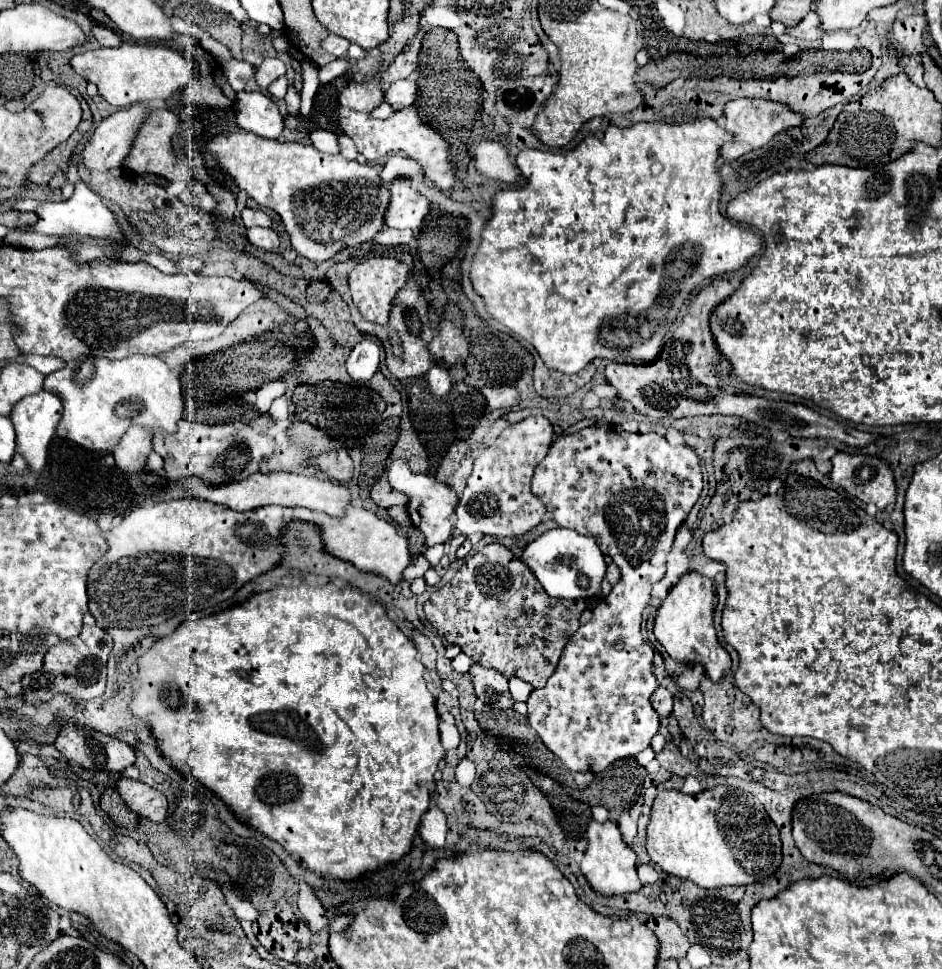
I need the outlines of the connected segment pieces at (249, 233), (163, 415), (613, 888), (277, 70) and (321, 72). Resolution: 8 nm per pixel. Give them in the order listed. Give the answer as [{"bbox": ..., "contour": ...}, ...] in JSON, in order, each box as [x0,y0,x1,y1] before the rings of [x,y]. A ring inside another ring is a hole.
[{"bbox":[246,227,280,251],"contour":[[[250,227],[250,229],[246,229],[246,239],[254,247],[266,249],[266,251],[276,251],[278,245],[280,245],[278,235],[274,233],[274,229],[264,229],[264,227]]]},{"bbox":[44,355,184,453],"contour":[[[132,355],[122,361],[80,357],[64,369],[46,375],[44,389],[58,395],[64,405],[56,434],[84,449],[108,449],[112,453],[132,425],[140,425],[152,433],[172,433],[184,415],[180,377],[162,359],[150,355]],[[76,375],[84,375],[84,379],[78,381]]]},{"bbox":[580,821,642,897],"contour":[[[590,821],[588,841],[590,841],[590,845],[588,845],[588,851],[580,863],[580,869],[596,895],[602,895],[602,897],[626,895],[626,893],[634,893],[642,887],[638,881],[638,875],[636,875],[636,853],[622,843],[616,823]]]},{"bbox":[256,59,286,89],"contour":[[[264,59],[262,65],[256,71],[256,83],[266,89],[272,81],[276,81],[278,77],[282,77],[286,73],[286,65],[282,59]]]},{"bbox":[318,59,348,84],"contour":[[[336,59],[336,61],[320,67],[318,69],[318,77],[321,84],[328,84],[335,78],[342,76],[342,73],[346,71],[346,67],[348,67],[346,59]]]}]

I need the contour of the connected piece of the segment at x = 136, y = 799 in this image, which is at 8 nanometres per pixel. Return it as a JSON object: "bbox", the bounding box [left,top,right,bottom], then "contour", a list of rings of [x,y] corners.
{"bbox":[116,779,166,823],"contour":[[[118,779],[116,789],[120,797],[126,801],[126,805],[136,811],[140,817],[146,817],[154,823],[160,823],[166,819],[166,797],[140,781],[134,779]]]}

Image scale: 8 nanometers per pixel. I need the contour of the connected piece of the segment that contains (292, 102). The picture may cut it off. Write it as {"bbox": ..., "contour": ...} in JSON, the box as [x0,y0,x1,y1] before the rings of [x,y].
{"bbox":[286,85,300,115],"contour":[[[290,85],[288,87],[288,93],[286,93],[286,105],[288,105],[288,113],[290,115],[296,115],[298,113],[298,109],[300,109],[300,95],[296,93],[296,89],[294,89],[294,85]]]}

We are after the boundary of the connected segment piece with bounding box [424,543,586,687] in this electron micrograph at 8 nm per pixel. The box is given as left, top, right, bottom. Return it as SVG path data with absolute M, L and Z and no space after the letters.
M498 543L482 547L472 559L466 559L454 575L454 579L446 587L434 591L430 599L424 603L426 619L448 643L458 645L480 665L496 669L504 677L518 677L530 683L532 687L546 685L546 679L554 673L560 661L564 645L578 631L580 615L584 609L584 599L550 599L550 595L542 591L538 579L534 579L534 575L530 575L526 567L520 567L518 557Z

